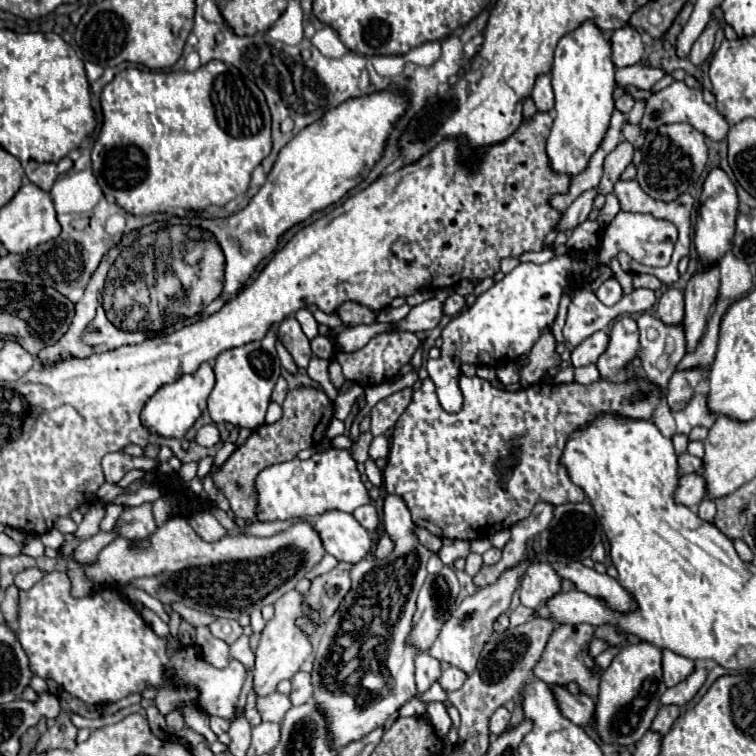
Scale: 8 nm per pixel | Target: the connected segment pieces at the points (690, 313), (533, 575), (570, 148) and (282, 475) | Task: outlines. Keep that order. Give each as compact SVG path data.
M718 266L696 272L696 276L688 282L684 296L686 296L686 316L684 316L684 336L686 336L686 352L692 352L700 342L700 336L706 330L712 306L718 298L718 284L720 272Z
M534 562L528 566L522 586L520 586L520 600L528 608L538 608L544 600L560 592L562 588L562 578L558 572L546 564L546 562Z
M594 22L582 24L558 42L554 66L550 72L556 94L554 126L546 142L550 168L556 174L568 174L574 178L584 172L592 154L606 138L610 116L614 112L614 70L616 68L610 58L610 40L602 36L602 30L596 28Z
M328 448L312 454L308 460L292 458L284 464L268 466L256 478L256 516L260 522L290 520L290 518L316 518L330 510L352 514L358 506L372 502L366 486L360 480L356 460L348 450Z

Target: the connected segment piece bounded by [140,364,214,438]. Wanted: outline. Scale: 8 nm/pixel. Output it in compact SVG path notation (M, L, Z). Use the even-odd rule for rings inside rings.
M202 364L194 374L184 374L172 384L162 386L142 408L142 424L148 428L148 432L164 436L164 438L184 438L184 434L190 430L190 426L198 420L202 414L202 404L210 396L214 388L214 372L210 364Z

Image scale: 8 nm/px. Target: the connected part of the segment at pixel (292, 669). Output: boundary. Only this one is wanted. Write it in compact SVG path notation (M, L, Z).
M296 590L286 592L280 600L276 600L274 608L276 608L276 614L270 622L266 622L260 644L254 652L256 664L254 664L254 686L252 688L256 696L270 696L276 690L278 682L282 682L284 678L292 678L300 670L306 656L310 656L312 652L310 638L300 634L300 630L294 626L294 620L304 612L304 608L300 606L300 594Z

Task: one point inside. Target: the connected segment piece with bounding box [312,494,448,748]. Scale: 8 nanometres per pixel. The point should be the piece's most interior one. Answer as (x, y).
(363, 672)

